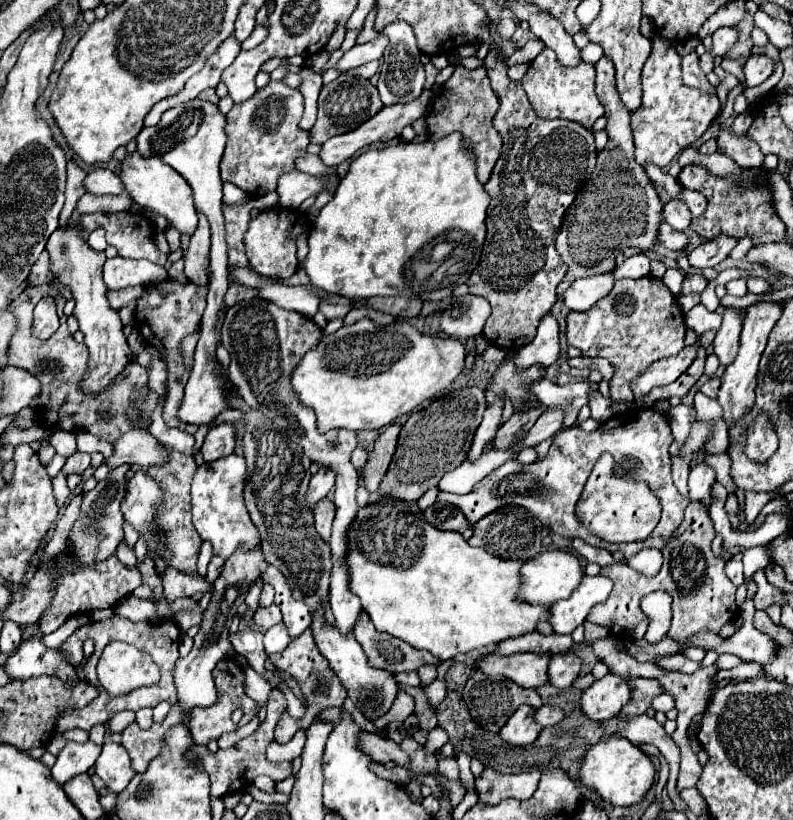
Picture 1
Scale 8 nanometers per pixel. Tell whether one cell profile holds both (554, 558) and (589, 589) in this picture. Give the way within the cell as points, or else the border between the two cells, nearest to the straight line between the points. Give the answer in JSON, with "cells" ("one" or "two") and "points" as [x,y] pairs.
{"cells":"two","points":[[550,606],[554,605],[557,601],[568,599],[575,592],[575,589],[579,588],[579,585],[582,583],[583,577],[586,575]]}

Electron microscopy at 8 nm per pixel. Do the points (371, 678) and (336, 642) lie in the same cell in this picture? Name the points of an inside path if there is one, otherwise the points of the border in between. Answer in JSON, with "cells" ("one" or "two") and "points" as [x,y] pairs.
{"cells":"one","points":[[364,678]]}

